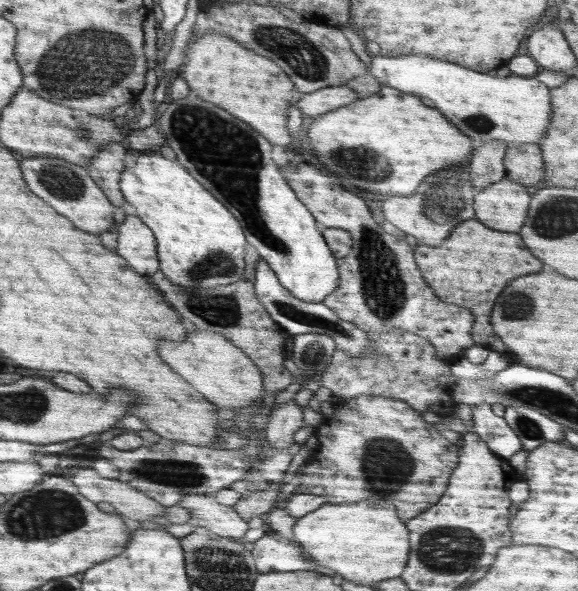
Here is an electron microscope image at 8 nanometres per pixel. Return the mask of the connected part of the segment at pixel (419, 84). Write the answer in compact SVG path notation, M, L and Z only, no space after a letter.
M397 55L395 57L373 56L371 61L371 74L383 86L395 87L405 93L415 93L429 97L431 105L439 109L440 113L461 131L467 135L473 143L483 141L504 141L505 145L525 145L536 143L546 136L551 116L550 87L541 83L536 76L527 77L523 75L509 75L499 78L495 73L471 71L465 67L459 67L455 63L431 59L427 55Z

